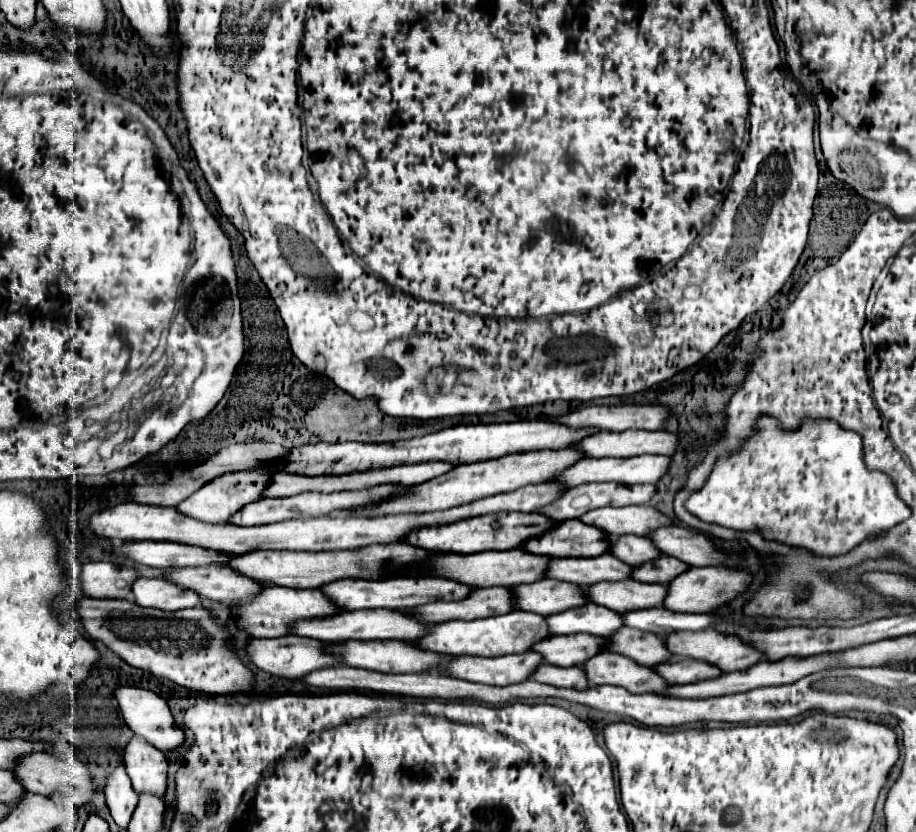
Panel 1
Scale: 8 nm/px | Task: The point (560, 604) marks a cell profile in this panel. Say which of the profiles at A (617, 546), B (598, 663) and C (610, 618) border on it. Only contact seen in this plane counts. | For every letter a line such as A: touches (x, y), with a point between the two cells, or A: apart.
A: apart
B: apart
C: touches (565, 609)

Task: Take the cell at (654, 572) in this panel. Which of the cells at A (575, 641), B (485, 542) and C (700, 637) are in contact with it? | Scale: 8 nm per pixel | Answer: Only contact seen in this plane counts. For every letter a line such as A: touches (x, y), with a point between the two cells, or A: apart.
A: apart
B: apart
C: apart

